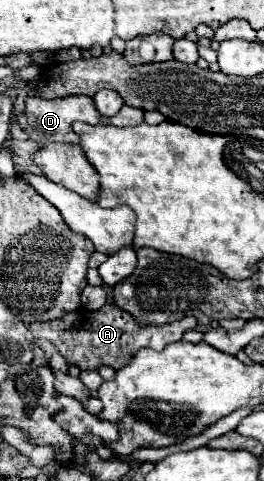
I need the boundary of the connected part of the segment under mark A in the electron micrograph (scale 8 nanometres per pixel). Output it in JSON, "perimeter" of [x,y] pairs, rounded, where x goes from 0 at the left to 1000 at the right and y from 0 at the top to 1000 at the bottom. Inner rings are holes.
{"perimeter":[[[394,632],[379,644],[356,649],[303,640],[212,665],[129,669],[114,674],[114,690],[129,694],[129,703],[167,703],[205,711],[205,719],[250,744],[250,753],[295,761],[303,769],[371,769],[379,761],[424,761],[432,769],[455,769],[492,753],[492,744],[530,723],[614,728],[629,715],[689,707],[689,694],[720,682],[742,682],[742,674],[750,674],[742,661],[697,661],[606,682],[598,678],[530,682],[523,669],[492,653],[455,644],[439,632]]]}

